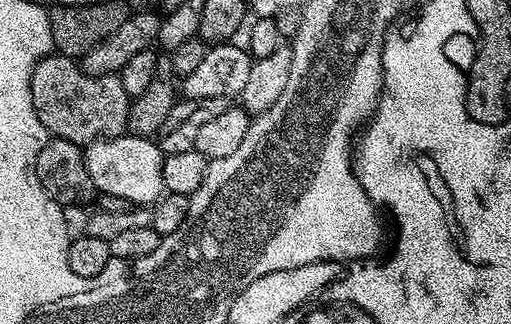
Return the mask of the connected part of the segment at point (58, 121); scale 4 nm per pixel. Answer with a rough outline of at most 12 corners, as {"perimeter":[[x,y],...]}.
{"perimeter":[[59,53],[32,70],[49,136],[87,145],[125,134],[119,74]]}

